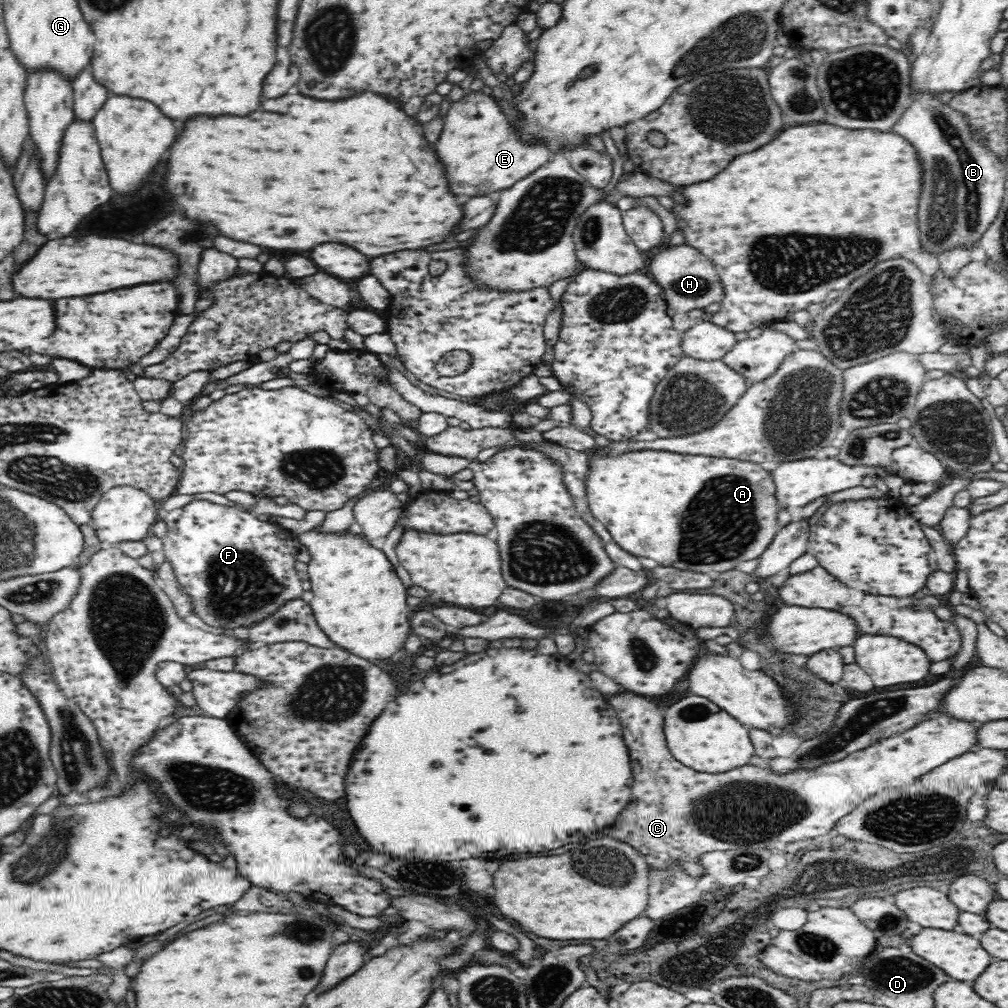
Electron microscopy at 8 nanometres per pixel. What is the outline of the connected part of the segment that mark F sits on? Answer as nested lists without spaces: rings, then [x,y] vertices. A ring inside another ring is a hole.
[[[194,500],[176,508],[168,512],[164,521],[168,527],[162,539],[165,558],[172,564],[179,586],[192,598],[193,612],[206,624],[238,628],[258,623],[289,600],[302,596],[302,580],[294,569],[295,551],[301,545],[299,537],[274,526],[274,522],[268,524],[244,509],[228,508],[208,500]]]

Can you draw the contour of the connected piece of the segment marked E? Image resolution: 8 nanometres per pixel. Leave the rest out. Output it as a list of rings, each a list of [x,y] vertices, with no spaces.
[[[466,91],[464,97],[450,105],[446,116],[442,122],[442,132],[436,143],[437,158],[440,158],[442,166],[446,166],[446,172],[450,174],[448,180],[454,180],[458,184],[458,192],[462,196],[495,196],[498,192],[512,188],[512,185],[531,172],[540,168],[544,163],[551,159],[552,153],[546,146],[536,144],[522,144],[518,136],[514,134],[508,118],[500,112],[496,106],[494,98],[490,95],[481,93],[481,91]]]

